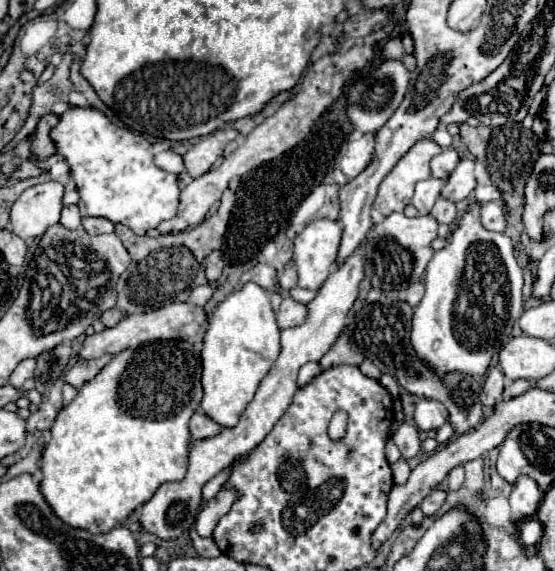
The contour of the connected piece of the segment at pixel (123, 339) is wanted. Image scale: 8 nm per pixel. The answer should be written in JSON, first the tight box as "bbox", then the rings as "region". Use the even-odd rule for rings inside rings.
{"bbox":[79,302,209,360],"region":[[[179,302],[179,304],[169,304],[165,308],[145,312],[145,314],[133,314],[129,318],[123,318],[115,328],[105,328],[103,332],[97,332],[93,336],[87,336],[81,344],[79,350],[79,360],[89,360],[89,358],[99,358],[103,354],[119,354],[121,350],[135,348],[141,342],[147,340],[169,340],[169,338],[181,338],[189,342],[203,342],[205,330],[209,326],[209,314],[205,312],[203,306],[191,304],[191,302]]]}

